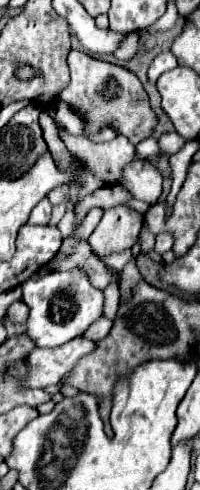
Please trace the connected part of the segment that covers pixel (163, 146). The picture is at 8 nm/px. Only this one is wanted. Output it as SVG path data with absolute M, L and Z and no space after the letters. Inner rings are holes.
M172 132L172 134L164 134L164 136L158 140L158 146L160 146L160 152L162 152L162 154L172 156L172 154L176 154L176 152L184 146L184 140L182 140L176 132Z

